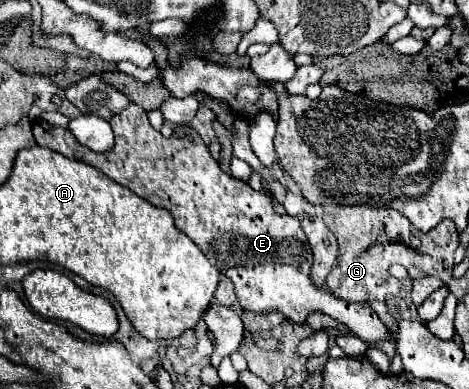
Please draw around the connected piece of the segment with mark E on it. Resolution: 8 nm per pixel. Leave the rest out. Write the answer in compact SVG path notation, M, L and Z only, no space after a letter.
M129 105L115 115L111 127L115 131L115 147L107 153L89 149L89 159L87 147L75 147L69 129L37 119L33 121L33 135L37 145L85 161L145 201L167 209L177 229L189 235L207 259L233 281L243 309L277 309L295 323L303 323L311 311L321 311L347 325L349 331L365 343L375 343L387 335L385 323L367 305L337 299L311 283L311 251L299 221L289 215L279 215L273 209L273 197L269 193L255 191L247 183L221 171L195 131L185 127L177 129L177 135L189 133L195 141L165 139L149 125L145 109L139 105Z

